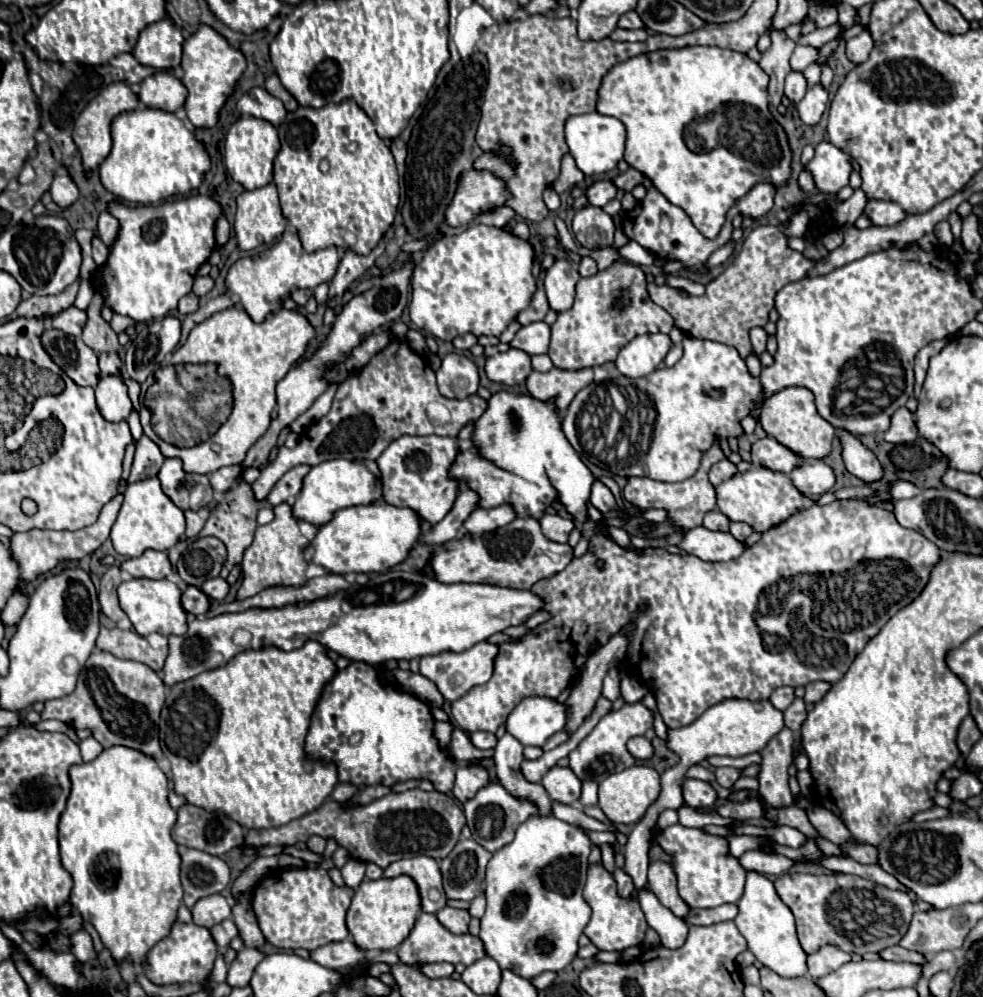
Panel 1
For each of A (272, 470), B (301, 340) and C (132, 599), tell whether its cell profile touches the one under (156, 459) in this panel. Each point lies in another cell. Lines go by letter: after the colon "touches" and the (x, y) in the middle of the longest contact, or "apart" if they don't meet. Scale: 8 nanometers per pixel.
A: apart
B: touches (155, 443)
C: apart

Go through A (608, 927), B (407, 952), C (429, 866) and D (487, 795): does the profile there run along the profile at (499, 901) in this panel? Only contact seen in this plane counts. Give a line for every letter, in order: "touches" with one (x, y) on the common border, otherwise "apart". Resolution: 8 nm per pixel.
A: touches (585, 900)
B: touches (483, 945)
C: apart
D: touches (514, 833)

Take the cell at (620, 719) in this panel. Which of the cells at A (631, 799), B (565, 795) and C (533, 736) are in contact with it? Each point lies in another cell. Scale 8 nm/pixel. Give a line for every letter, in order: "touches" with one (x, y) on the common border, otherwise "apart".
A: touches (618, 771)
B: touches (575, 774)
C: apart

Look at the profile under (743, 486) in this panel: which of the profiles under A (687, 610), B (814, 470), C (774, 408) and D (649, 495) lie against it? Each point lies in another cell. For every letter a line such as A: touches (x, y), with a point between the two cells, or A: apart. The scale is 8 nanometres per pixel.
A: touches (788, 517)
B: touches (798, 489)
C: apart
D: touches (716, 497)

